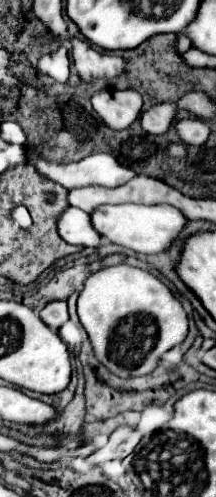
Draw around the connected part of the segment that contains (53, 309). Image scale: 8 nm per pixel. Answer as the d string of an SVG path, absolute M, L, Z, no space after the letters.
M51 301L41 309L39 315L51 329L59 329L69 319L67 301Z

